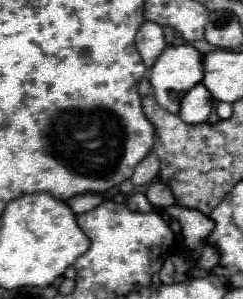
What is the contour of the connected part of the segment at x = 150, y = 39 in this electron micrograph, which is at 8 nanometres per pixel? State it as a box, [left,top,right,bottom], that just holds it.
[135,21,167,67]

